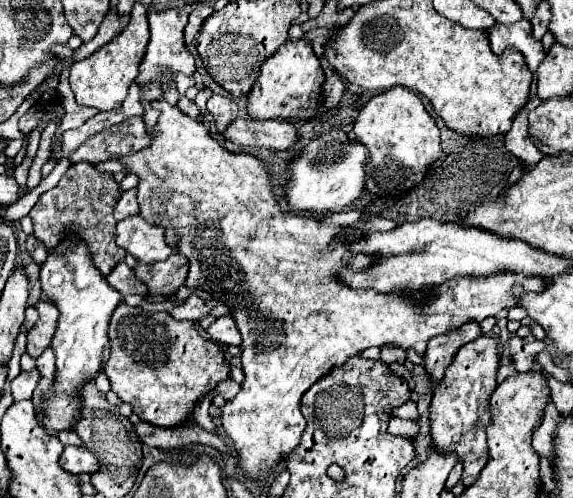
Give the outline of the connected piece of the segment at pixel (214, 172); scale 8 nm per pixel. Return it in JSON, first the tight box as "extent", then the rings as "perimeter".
{"extent":[119,98,545,482],"perimeter":[[[165,98],[151,102],[151,108],[157,108],[161,114],[157,124],[151,128],[153,134],[149,134],[149,146],[129,156],[121,156],[119,162],[127,168],[127,174],[135,174],[139,178],[137,198],[141,218],[166,231],[179,228],[195,230],[195,250],[193,258],[187,258],[189,276],[185,284],[209,290],[215,300],[229,306],[231,316],[237,320],[237,328],[243,336],[241,358],[245,380],[239,394],[221,406],[221,422],[235,446],[239,470],[247,482],[261,482],[269,478],[277,464],[299,444],[305,430],[299,400],[303,392],[333,366],[343,364],[349,356],[363,352],[365,348],[381,348],[385,344],[405,350],[413,348],[419,356],[425,356],[427,342],[433,336],[447,334],[469,320],[481,322],[487,316],[495,316],[501,308],[517,306],[517,298],[511,294],[515,284],[523,284],[525,292],[539,292],[545,286],[541,278],[527,278],[513,272],[503,272],[491,278],[461,278],[437,286],[431,302],[423,306],[413,304],[399,292],[377,294],[373,290],[349,290],[337,282],[339,268],[345,262],[351,262],[353,270],[365,270],[371,264],[371,256],[351,254],[349,258],[349,244],[343,242],[329,248],[333,236],[341,234],[343,228],[325,226],[309,216],[281,212],[271,194],[269,172],[259,158],[251,154],[233,154],[221,148],[201,122],[189,118],[183,110],[179,110],[179,106],[171,106]]]}

